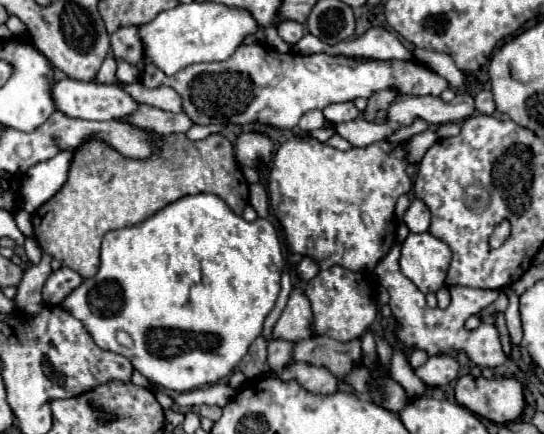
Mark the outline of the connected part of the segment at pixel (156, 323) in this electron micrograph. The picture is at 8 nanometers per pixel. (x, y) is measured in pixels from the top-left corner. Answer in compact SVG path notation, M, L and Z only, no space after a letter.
M194 194L194 196L184 196L184 198L164 206L162 210L158 210L144 222L138 222L134 226L120 228L120 230L110 230L102 240L98 274L90 280L84 280L78 288L74 288L62 300L60 306L84 324L84 328L88 330L92 340L102 350L110 350L110 352L126 356L132 362L132 366L136 370L140 370L150 382L158 384L164 390L190 392L190 390L202 388L204 384L216 384L220 378L226 378L236 370L238 362L248 352L248 346L262 334L264 318L274 308L274 302L280 292L280 279L284 266L286 266L286 260L282 254L282 243L273 223L268 222L266 218L256 218L254 222L246 222L242 216L234 214L226 206L226 202L222 202L222 198L218 198L214 194Z

